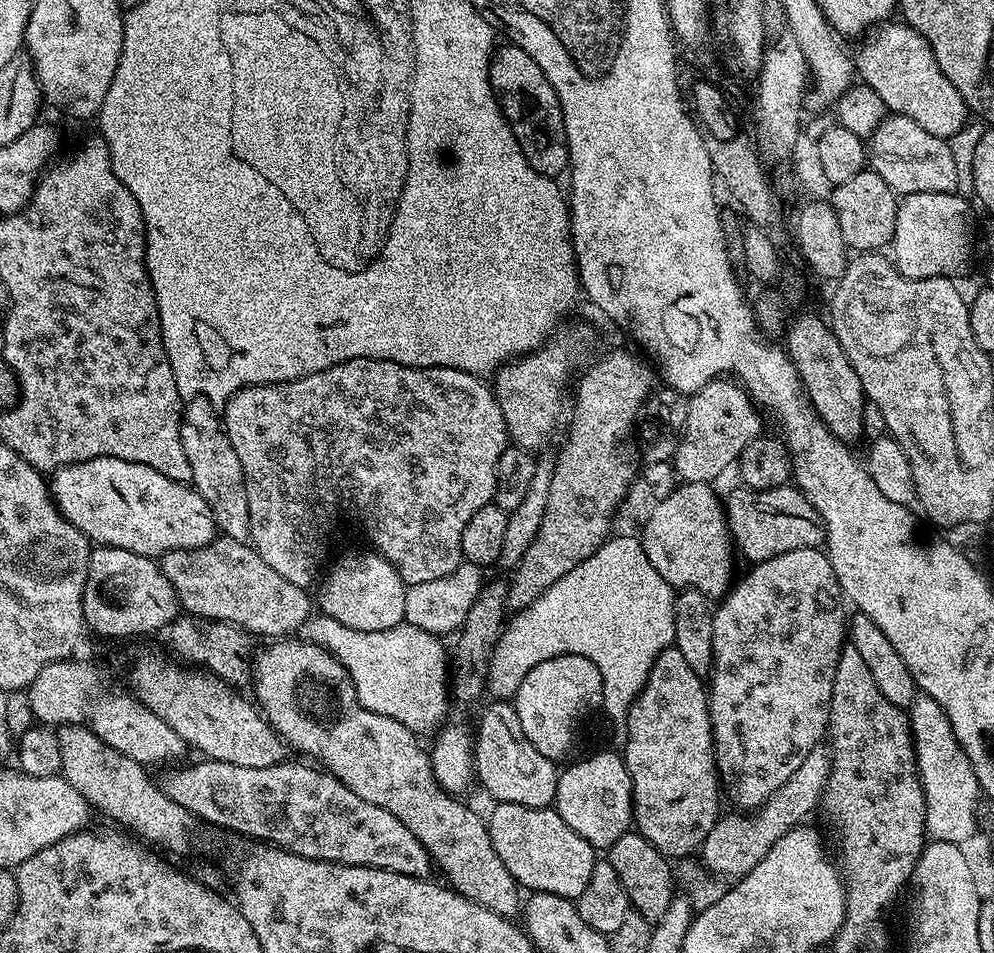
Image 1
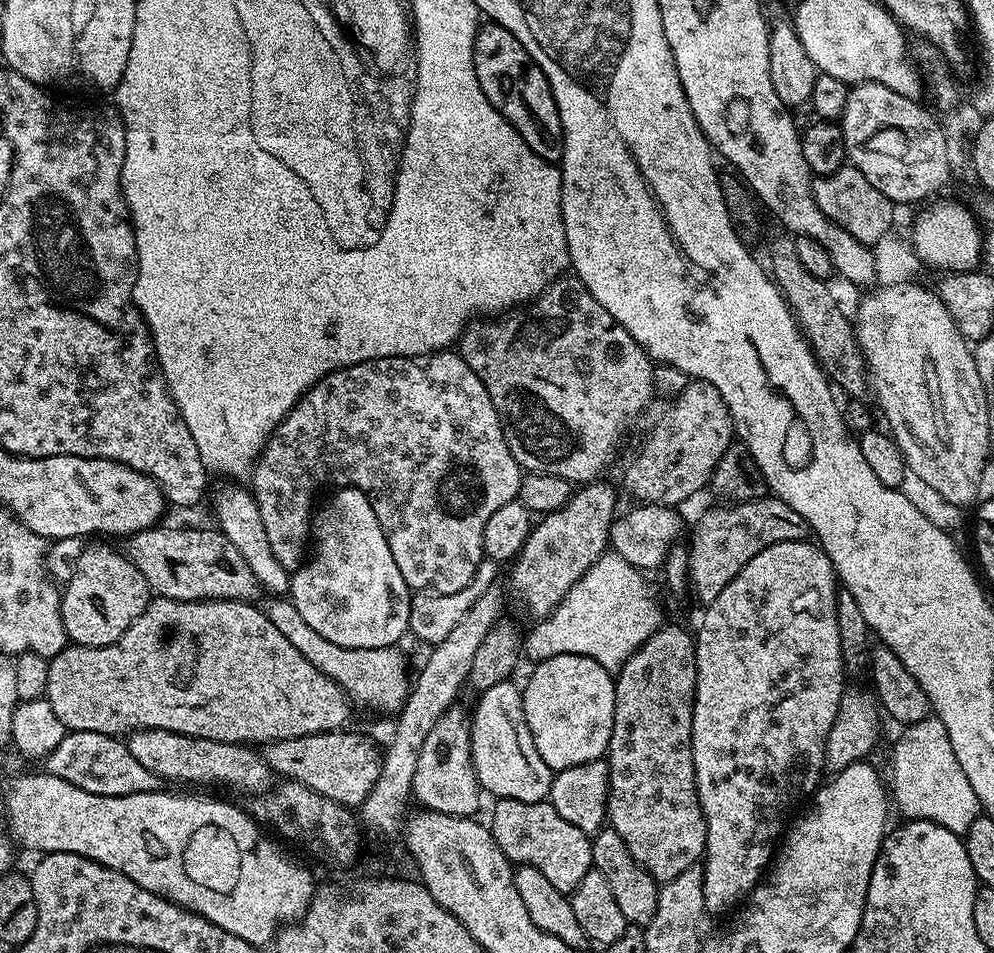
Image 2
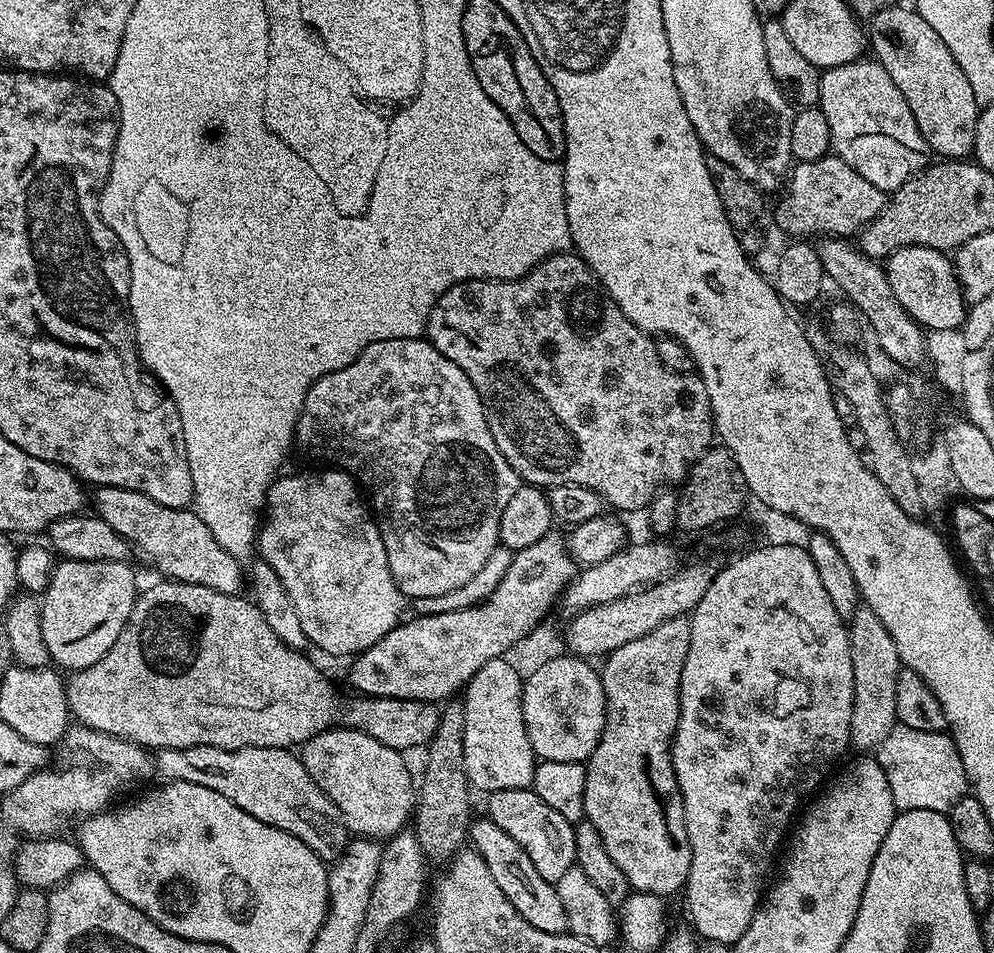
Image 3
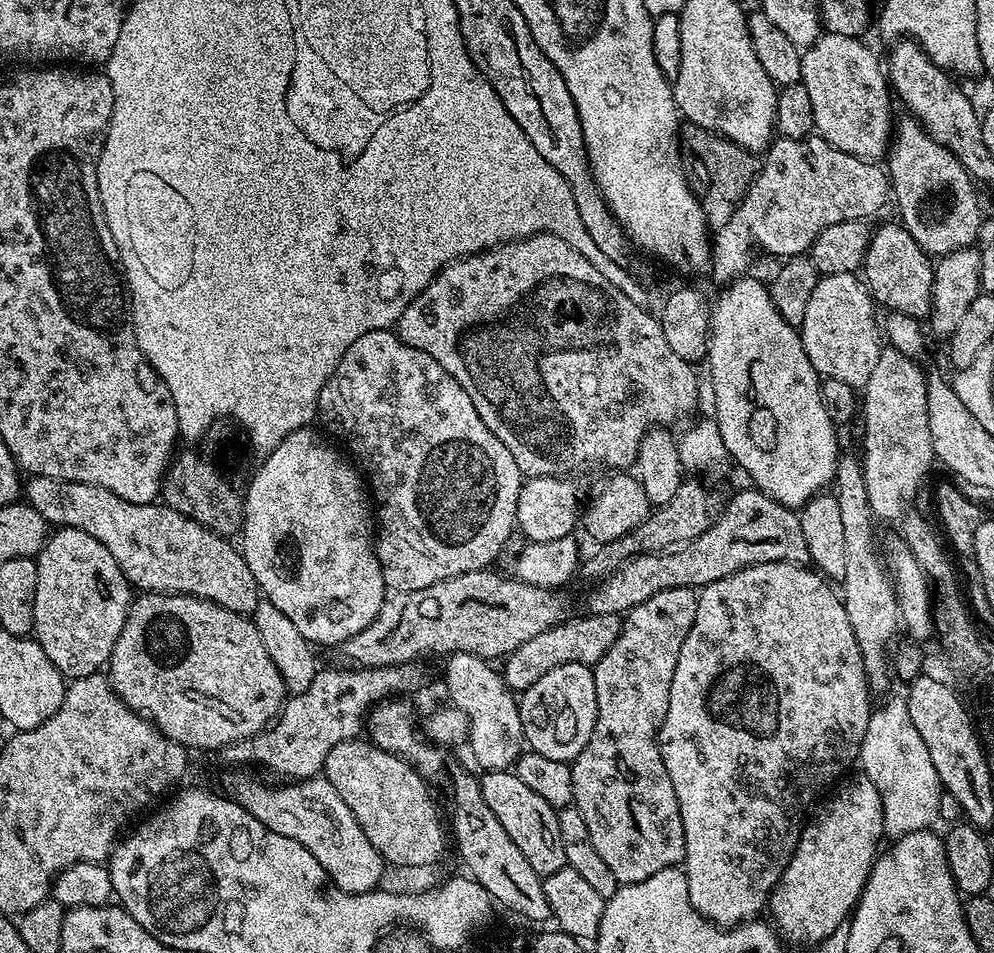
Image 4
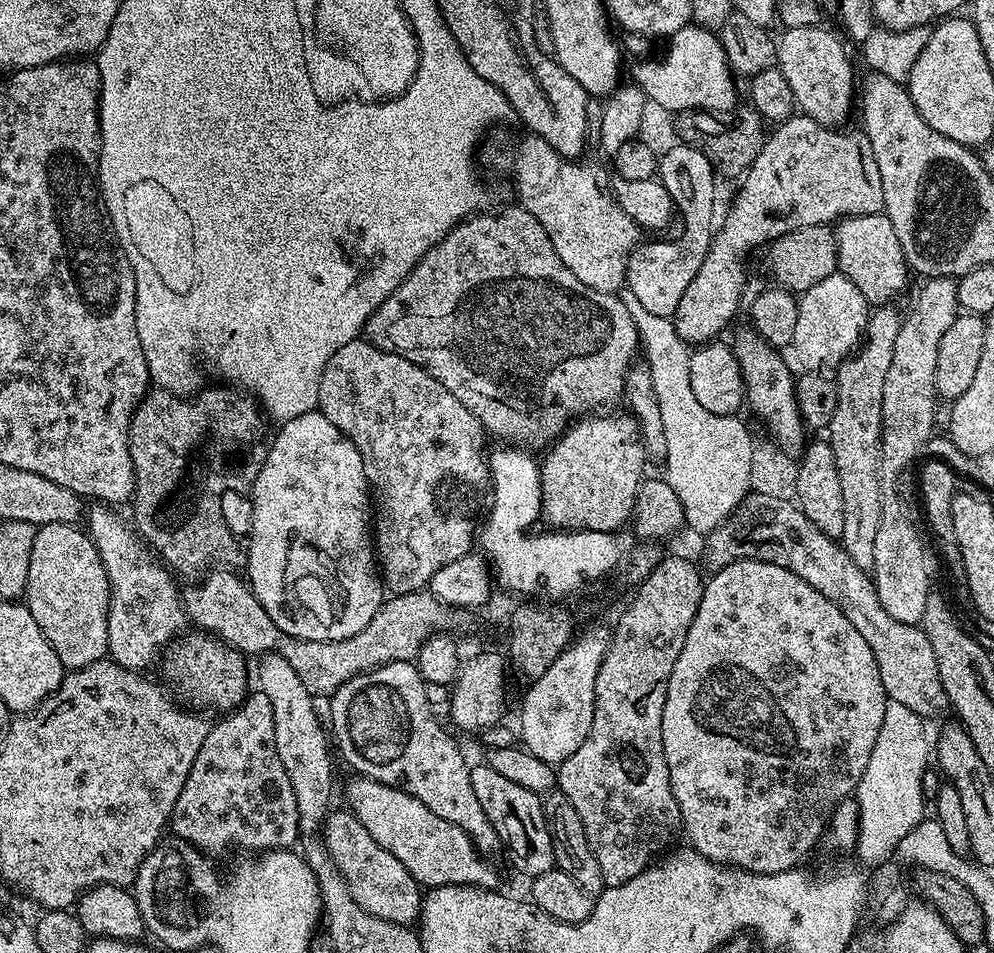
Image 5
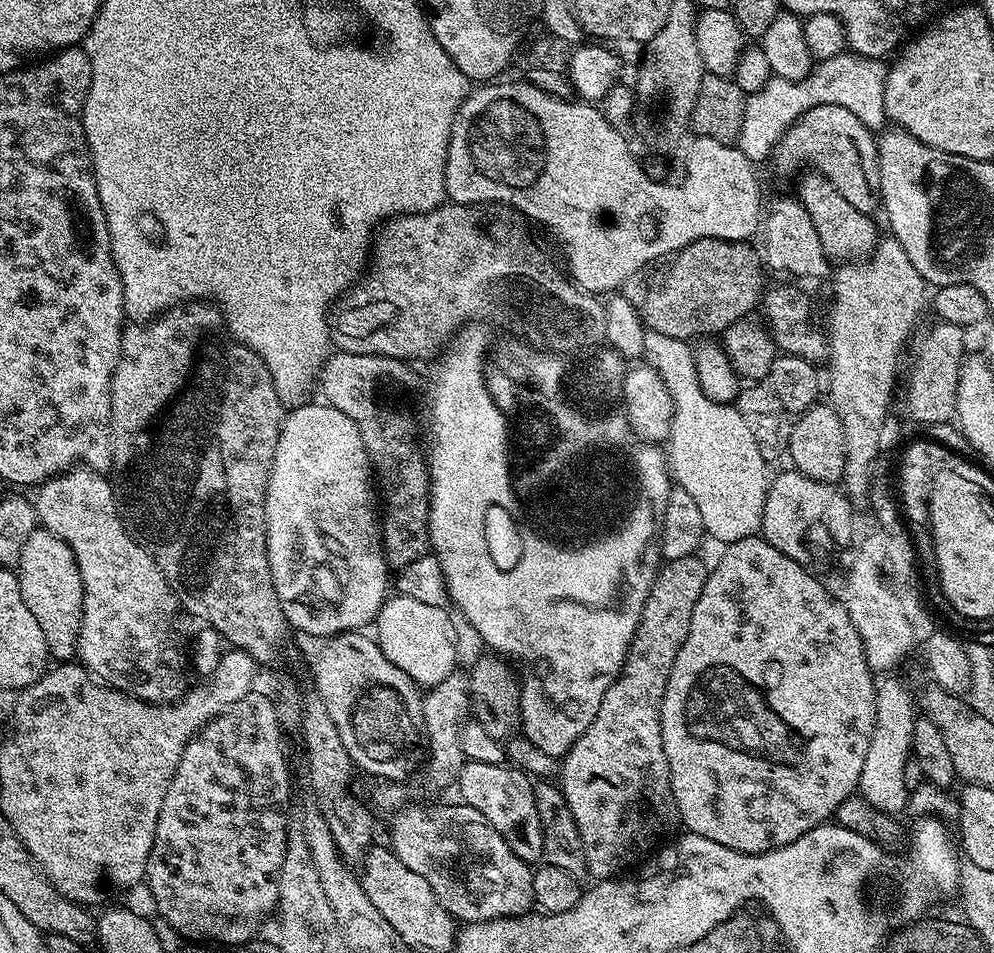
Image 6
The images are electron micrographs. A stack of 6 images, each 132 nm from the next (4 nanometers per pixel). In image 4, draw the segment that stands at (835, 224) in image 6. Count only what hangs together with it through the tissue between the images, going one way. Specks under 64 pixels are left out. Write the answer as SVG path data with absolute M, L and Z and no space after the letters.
M899 222L884 224L872 233L872 241L864 255L862 280L877 305L888 312L924 318L932 310L933 261L914 242L914 238Z

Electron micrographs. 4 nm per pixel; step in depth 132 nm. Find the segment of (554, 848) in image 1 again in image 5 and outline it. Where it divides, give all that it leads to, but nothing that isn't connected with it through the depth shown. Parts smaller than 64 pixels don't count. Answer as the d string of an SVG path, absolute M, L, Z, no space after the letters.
M486 762L473 767L470 771L470 786L474 786L474 794L482 810L486 810L486 818L490 818L490 826L498 830L498 838L503 851L508 851L508 860L527 878L535 878L546 874L556 867L554 846L550 842L548 817L544 814L541 797L530 790L525 790L515 782L509 782L503 774L490 770Z

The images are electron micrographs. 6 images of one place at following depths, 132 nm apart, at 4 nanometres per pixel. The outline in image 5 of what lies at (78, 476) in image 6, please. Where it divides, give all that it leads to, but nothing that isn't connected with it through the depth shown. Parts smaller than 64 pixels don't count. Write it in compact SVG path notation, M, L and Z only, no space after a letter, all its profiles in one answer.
M103 502L91 505L93 508L86 512L88 524L86 531L91 536L98 554L108 571L110 582L110 602L108 603L108 656L121 664L124 668L144 670L152 663L161 659L162 653L177 636L185 631L186 613L182 603L182 592L174 579L173 573L146 547L143 539L131 527L124 525L124 520L119 516L119 511L113 510Z

